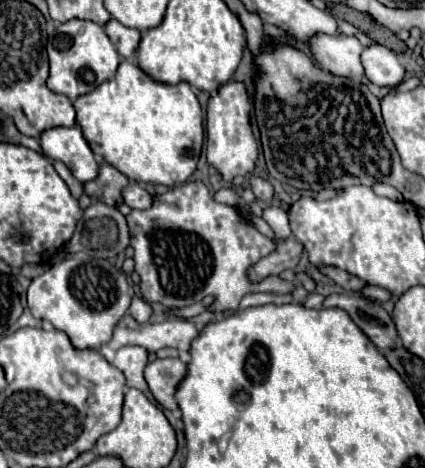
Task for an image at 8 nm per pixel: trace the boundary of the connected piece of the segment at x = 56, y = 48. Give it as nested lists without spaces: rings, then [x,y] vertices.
[[[70,19],[66,23],[60,23],[56,27],[54,39],[50,39],[46,49],[50,61],[50,73],[46,83],[54,93],[62,93],[70,101],[94,91],[100,83],[112,79],[120,63],[120,55],[104,29],[98,23],[84,19]]]

